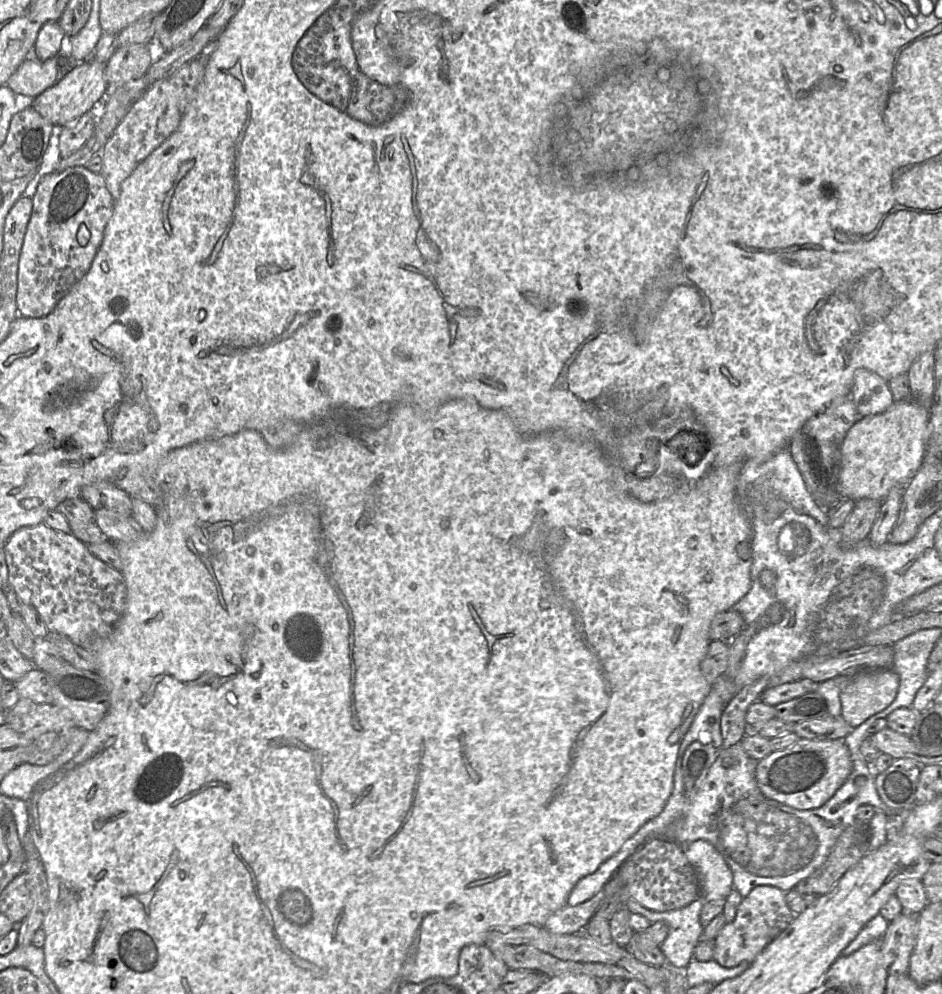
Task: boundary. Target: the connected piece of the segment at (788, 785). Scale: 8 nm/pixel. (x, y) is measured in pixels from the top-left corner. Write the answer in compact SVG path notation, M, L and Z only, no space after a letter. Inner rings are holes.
M799 739L794 745L771 752L759 760L755 778L766 798L799 810L809 810L825 804L844 784L852 768L850 752L844 739Z

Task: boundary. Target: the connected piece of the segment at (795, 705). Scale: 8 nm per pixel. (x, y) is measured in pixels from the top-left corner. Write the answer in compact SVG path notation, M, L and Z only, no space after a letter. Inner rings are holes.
M817 692L806 693L775 705L775 711L775 718L792 723L817 720L829 715L825 699Z

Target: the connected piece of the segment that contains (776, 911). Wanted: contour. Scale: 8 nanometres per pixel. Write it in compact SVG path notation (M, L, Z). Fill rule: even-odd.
M755 887L742 899L735 919L726 923L715 937L713 960L725 968L733 968L742 962L752 963L795 919L796 915L788 907L785 898L786 893L777 887Z

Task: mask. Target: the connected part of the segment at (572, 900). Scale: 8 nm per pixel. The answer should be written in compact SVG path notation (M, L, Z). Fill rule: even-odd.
M624 843L616 854L604 861L594 873L577 882L567 899L568 906L576 906L593 898L604 887L619 867L633 854L628 848L622 851L626 844Z

